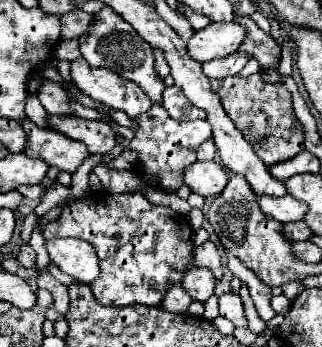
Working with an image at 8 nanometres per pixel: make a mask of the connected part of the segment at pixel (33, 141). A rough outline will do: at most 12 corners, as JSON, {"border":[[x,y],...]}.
{"border":[[33,122],[29,134],[31,158],[73,174],[91,156],[81,142]]}

